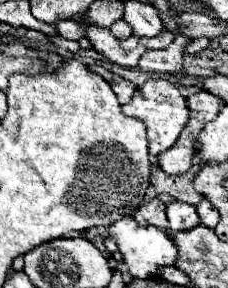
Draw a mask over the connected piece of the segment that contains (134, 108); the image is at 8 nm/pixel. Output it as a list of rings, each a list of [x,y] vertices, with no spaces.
[[[149,80],[133,94],[131,102],[123,106],[123,114],[145,122],[147,136],[149,136],[149,152],[153,156],[157,156],[159,152],[165,152],[167,148],[171,148],[177,142],[183,126],[187,124],[189,108],[187,108],[187,100],[179,94],[179,88],[173,82]]]

